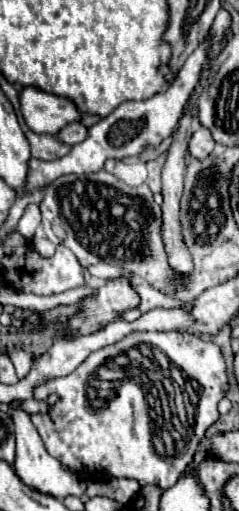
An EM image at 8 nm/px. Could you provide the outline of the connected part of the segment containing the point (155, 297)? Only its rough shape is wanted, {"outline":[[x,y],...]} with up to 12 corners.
{"outline":[[134,280],[140,294],[140,312],[152,308],[188,306],[152,288],[146,280]]}

